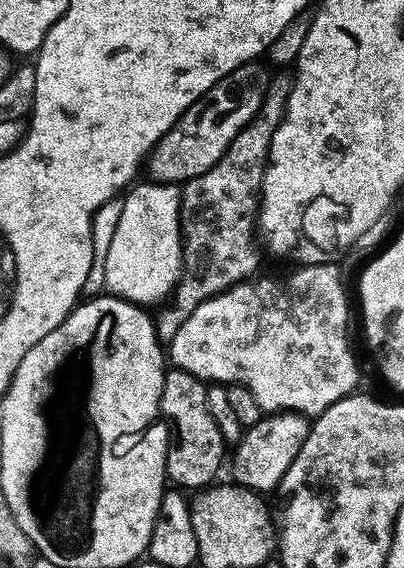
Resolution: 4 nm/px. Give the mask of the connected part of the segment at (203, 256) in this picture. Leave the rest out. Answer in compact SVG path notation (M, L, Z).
M276 71L270 77L259 113L244 126L237 138L233 138L227 153L212 168L205 170L205 174L182 185L179 230L183 237L183 271L173 289L172 304L157 316L157 331L164 341L171 341L181 322L185 322L201 302L212 300L225 289L258 273L255 271L259 268L259 252L251 245L251 239L255 232L257 236L257 213L261 207L269 146L283 120L292 83L292 77L286 71Z

